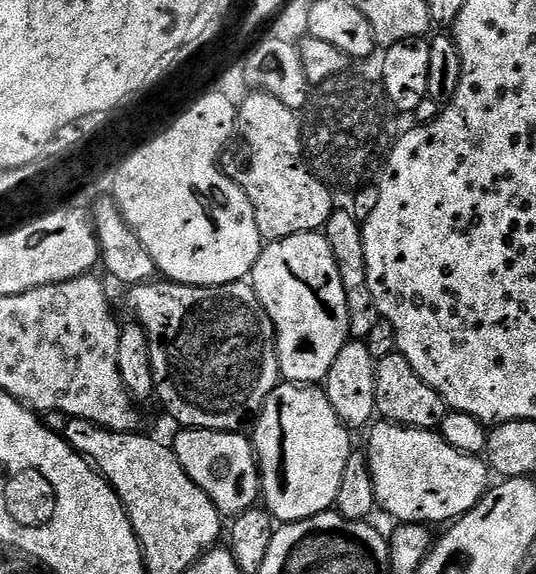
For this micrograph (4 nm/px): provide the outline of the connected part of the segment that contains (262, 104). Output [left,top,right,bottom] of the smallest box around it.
[234,92,334,243]

